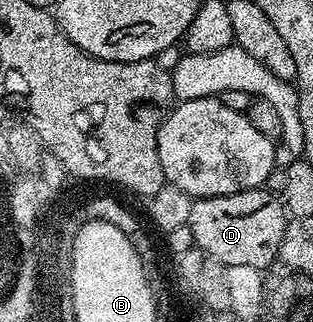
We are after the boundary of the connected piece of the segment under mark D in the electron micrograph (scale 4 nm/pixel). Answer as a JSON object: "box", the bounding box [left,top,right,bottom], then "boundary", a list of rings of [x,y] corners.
{"box":[189,186,288,270],"boundary":[[[263,186],[236,194],[197,197],[192,206],[189,225],[195,245],[206,253],[209,259],[218,260],[226,266],[256,266],[266,270],[278,260],[278,251],[284,242],[287,223],[288,213],[283,197],[268,191]]]}

